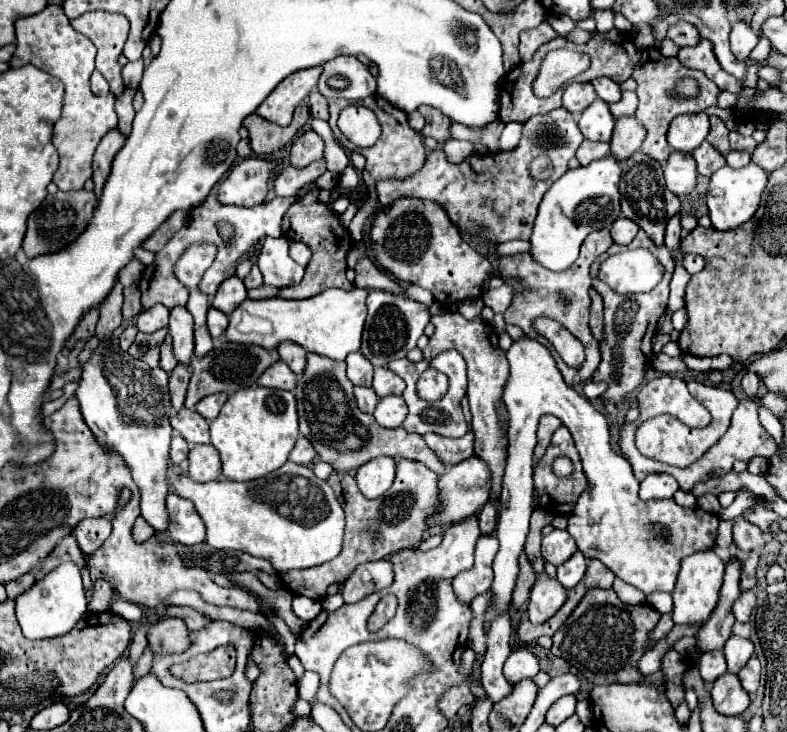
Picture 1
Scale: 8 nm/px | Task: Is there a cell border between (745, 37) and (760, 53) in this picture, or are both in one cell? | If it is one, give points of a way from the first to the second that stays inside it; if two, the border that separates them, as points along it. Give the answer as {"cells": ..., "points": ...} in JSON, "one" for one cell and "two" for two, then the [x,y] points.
{"cells":"two","points":[[748,62],[749,54],[753,51],[753,48],[755,48],[755,46],[757,46],[757,44],[759,43],[758,32]]}

